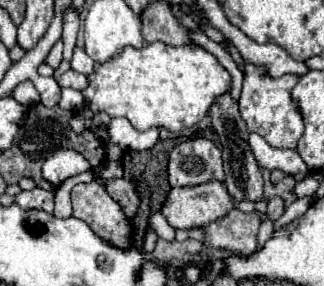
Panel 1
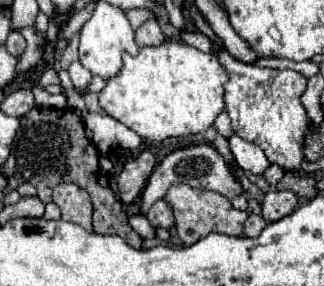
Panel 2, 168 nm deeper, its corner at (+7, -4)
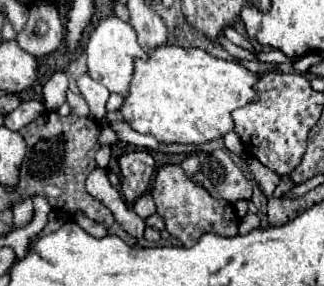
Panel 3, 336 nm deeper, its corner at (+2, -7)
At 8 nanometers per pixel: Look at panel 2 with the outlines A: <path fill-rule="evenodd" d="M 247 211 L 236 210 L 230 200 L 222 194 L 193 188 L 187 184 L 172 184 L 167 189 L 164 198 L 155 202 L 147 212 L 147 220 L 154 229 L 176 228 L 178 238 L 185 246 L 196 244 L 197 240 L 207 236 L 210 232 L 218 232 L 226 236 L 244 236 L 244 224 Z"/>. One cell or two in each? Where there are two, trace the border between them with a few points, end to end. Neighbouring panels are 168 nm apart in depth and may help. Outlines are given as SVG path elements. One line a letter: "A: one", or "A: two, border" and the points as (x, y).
A: two, border (162, 198), (172, 211), (175, 226)

